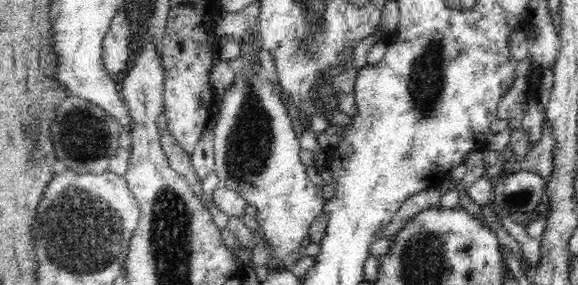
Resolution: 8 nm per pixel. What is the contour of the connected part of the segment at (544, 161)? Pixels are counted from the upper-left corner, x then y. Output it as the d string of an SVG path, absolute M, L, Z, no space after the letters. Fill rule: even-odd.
M545 117L545 123L542 128L542 137L536 141L536 145L530 148L526 157L520 163L520 170L534 170L538 176L544 178L544 185L547 186L550 176L553 172L553 151L555 139L551 132L552 126L548 124Z

